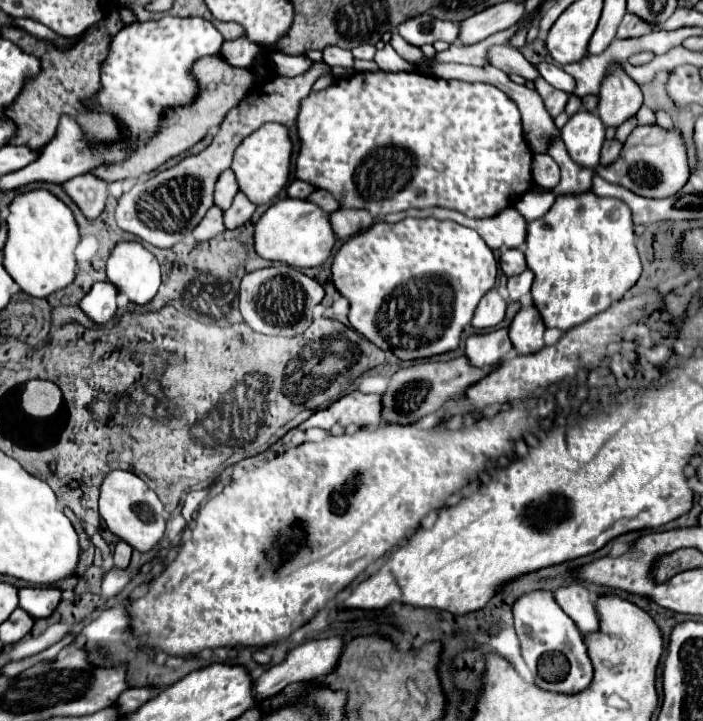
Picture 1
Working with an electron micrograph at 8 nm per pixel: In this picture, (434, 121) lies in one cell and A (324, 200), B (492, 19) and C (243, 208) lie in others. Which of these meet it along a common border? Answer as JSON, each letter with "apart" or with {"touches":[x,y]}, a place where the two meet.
{"A":{"touches":[332,194]},"B":"apart","C":{"touches":[300,107]}}

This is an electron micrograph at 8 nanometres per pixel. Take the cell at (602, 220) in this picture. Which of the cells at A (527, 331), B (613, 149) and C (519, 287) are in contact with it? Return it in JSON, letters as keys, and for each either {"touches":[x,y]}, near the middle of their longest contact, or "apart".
{"A":{"touches":[540,314]},"B":"apart","C":{"touches":[533,278]}}

